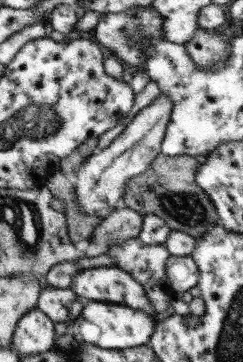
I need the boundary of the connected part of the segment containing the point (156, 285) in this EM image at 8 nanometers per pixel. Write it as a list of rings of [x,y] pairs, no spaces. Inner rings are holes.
[[[138,238],[128,239],[128,241],[120,241],[113,247],[110,247],[108,254],[113,257],[113,261],[117,263],[117,266],[121,269],[129,271],[138,282],[146,288],[148,292],[150,302],[153,303],[161,314],[169,314],[172,310],[170,302],[172,302],[175,292],[168,283],[168,270],[166,265],[168,259],[172,257],[168,251],[167,244],[160,243],[160,245],[144,245]]]

